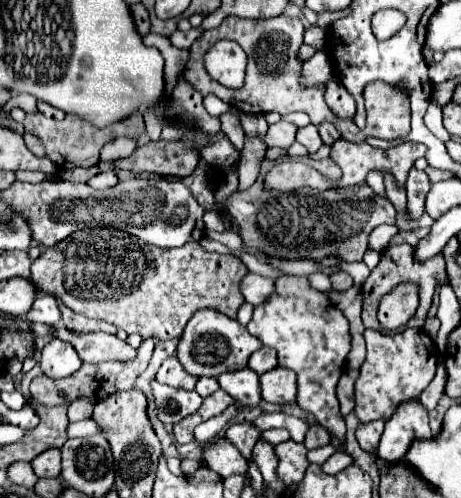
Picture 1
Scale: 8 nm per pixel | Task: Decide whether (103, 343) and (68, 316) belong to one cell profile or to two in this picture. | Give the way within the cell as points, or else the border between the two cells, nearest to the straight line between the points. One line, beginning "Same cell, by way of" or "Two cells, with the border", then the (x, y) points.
Two cells, with the border (62, 322), (63, 325), (67, 327), (68, 330), (77, 331), (77, 333), (85, 334), (93, 331), (102, 331), (105, 333), (116, 335)

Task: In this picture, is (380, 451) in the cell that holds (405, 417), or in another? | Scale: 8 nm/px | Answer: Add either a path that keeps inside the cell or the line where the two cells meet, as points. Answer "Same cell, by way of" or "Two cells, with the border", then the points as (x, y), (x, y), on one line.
Same cell, by way of (392, 434)

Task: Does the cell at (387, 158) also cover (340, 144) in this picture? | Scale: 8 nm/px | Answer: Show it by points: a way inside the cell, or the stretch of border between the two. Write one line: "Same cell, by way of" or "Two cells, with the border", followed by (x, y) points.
Same cell, by way of (346, 157)

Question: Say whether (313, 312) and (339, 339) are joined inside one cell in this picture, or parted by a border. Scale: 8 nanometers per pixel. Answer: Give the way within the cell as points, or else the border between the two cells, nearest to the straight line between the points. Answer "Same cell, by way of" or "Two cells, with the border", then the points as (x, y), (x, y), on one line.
Same cell, by way of (321, 326)

